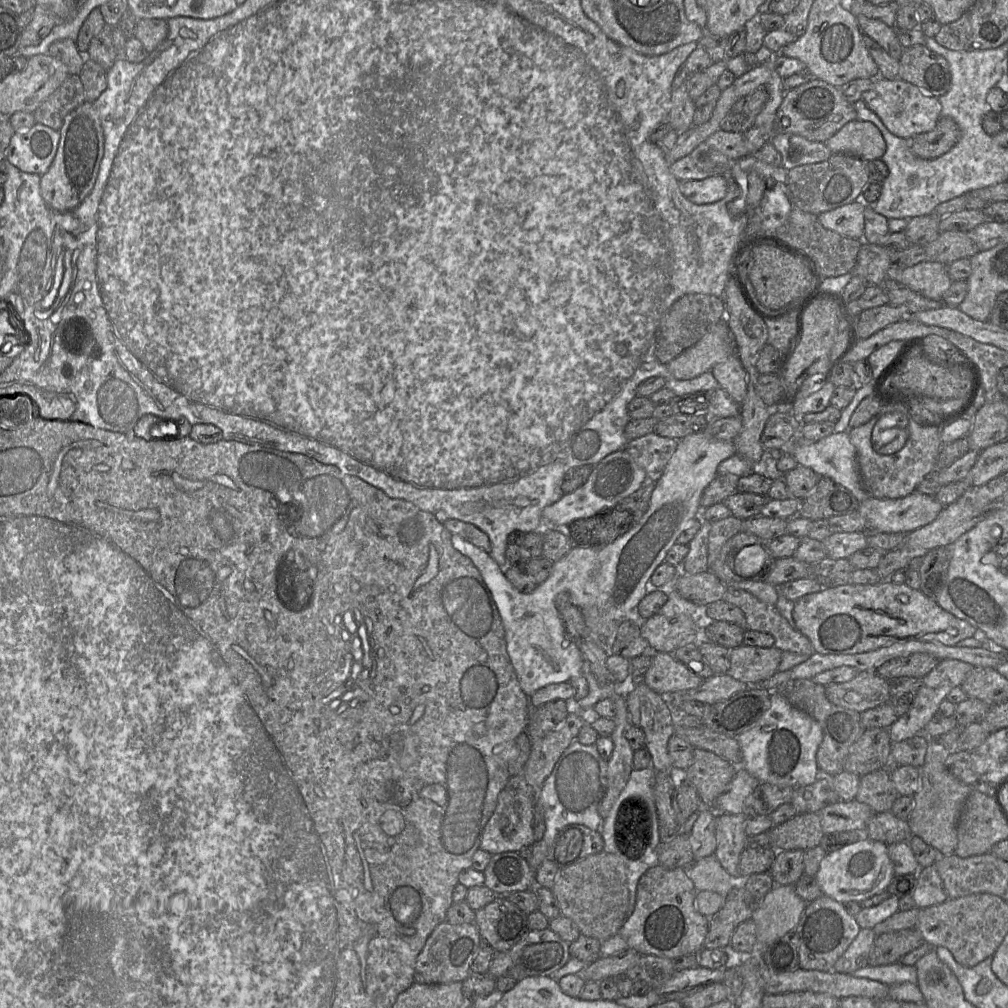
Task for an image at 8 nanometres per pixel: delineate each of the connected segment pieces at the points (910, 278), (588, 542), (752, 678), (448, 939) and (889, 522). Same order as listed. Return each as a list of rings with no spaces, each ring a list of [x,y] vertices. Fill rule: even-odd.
[[[927,260],[904,268],[900,282],[927,298],[942,300],[953,280],[948,275],[947,265]]]
[[[610,506],[590,517],[575,519],[565,527],[565,531],[575,547],[601,549],[620,539],[633,526],[633,512]]]
[[[743,644],[731,649],[727,674],[746,684],[762,683],[778,671],[782,653],[774,646],[762,648]]]
[[[444,921],[440,923],[417,956],[415,982],[423,984],[463,982],[471,974],[471,965],[481,942],[482,938],[475,922],[452,924]]]
[[[914,491],[898,499],[868,497],[858,507],[869,531],[910,533],[934,521],[944,509],[935,498]]]

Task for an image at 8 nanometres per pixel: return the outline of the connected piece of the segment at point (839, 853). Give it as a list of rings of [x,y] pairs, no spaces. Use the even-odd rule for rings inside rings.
[[[863,836],[853,844],[827,852],[815,875],[823,895],[845,904],[849,901],[860,902],[887,890],[894,875],[887,847],[882,842]]]

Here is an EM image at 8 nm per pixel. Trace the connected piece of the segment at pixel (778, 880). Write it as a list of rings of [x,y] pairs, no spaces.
[[[778,851],[769,873],[776,885],[794,885],[804,875],[804,851]]]

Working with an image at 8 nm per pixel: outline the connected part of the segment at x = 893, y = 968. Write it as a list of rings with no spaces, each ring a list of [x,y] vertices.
[[[897,962],[884,966],[866,965],[852,973],[854,977],[866,978],[888,986],[908,982],[917,984],[917,970],[915,966],[906,966]]]

